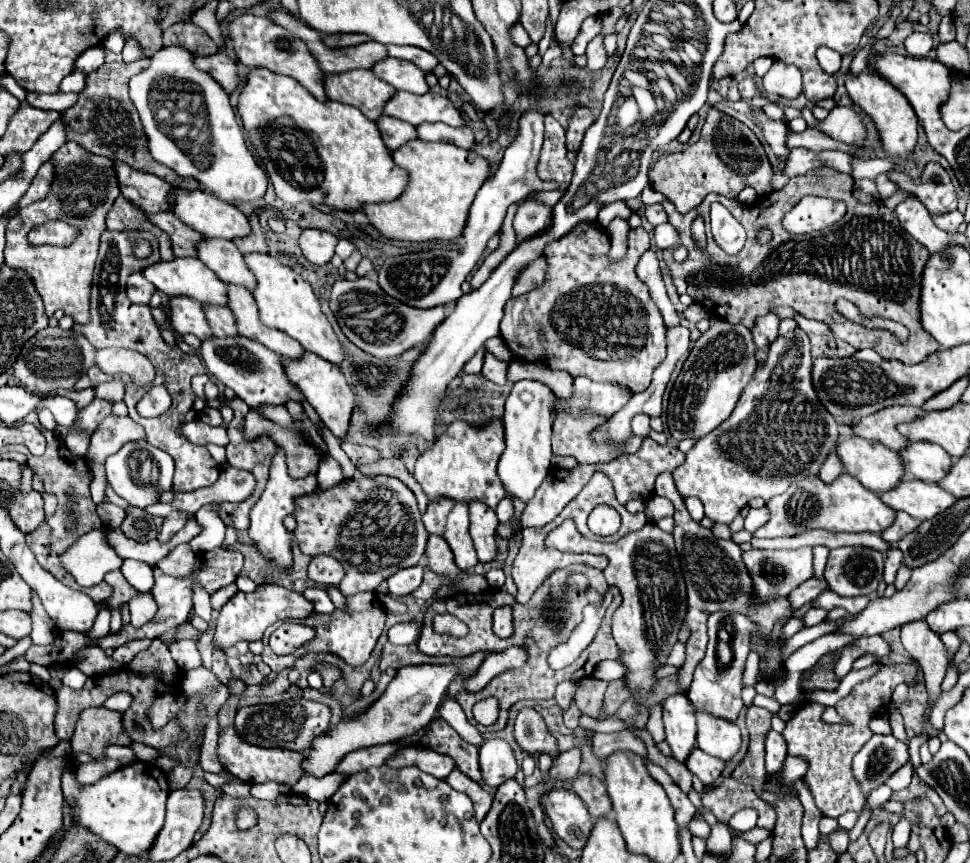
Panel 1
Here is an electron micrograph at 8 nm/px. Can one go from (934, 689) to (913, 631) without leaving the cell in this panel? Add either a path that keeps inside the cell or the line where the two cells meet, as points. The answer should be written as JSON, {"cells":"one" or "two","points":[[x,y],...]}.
{"cells":"one","points":[[925,659]]}

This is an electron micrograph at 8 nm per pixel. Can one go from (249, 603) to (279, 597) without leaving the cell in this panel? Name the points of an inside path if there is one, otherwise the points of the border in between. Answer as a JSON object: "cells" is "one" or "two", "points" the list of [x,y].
{"cells":"one","points":[[264,595]]}

